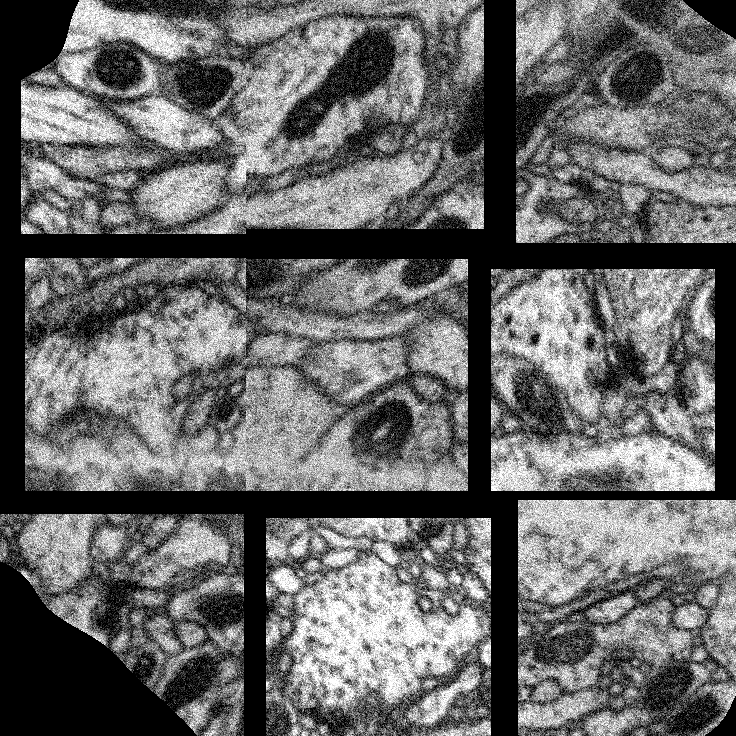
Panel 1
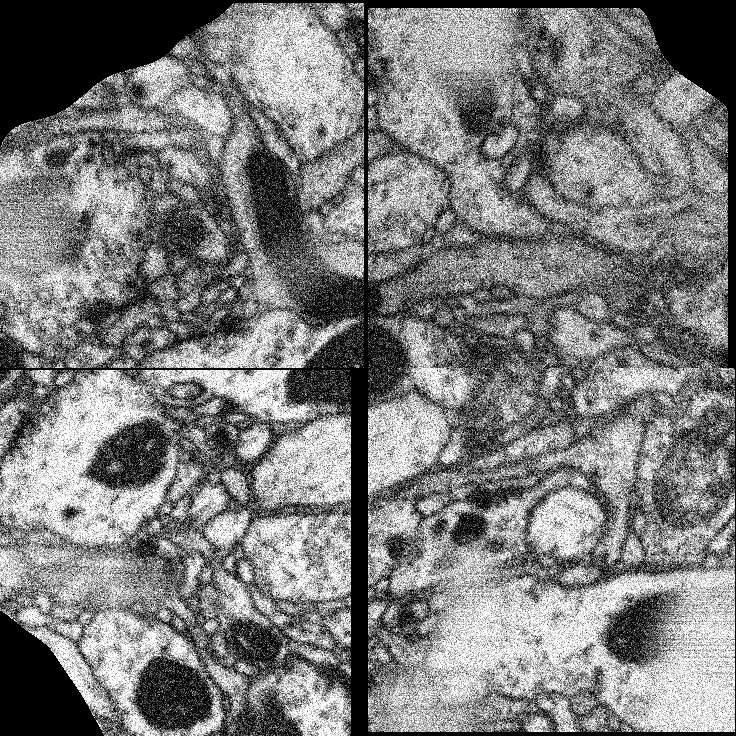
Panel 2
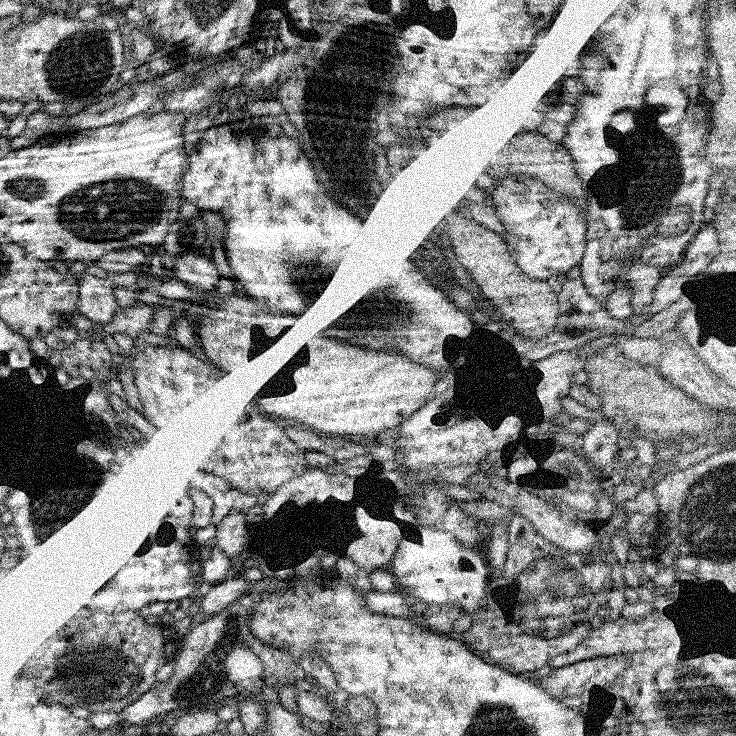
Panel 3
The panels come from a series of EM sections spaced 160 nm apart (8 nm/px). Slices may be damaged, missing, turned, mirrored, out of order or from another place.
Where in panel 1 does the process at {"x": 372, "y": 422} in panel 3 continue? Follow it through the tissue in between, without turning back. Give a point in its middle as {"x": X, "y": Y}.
{"x": 268, "y": 418}

